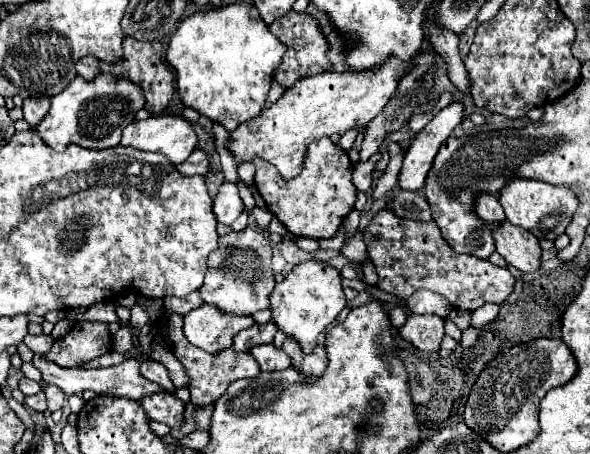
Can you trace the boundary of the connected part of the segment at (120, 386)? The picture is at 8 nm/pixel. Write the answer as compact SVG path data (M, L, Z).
M35 354L33 356L33 366L41 372L43 380L47 384L55 384L59 386L65 394L81 394L85 390L93 390L97 394L103 394L103 396L125 396L125 398L131 398L131 400L141 400L145 396L151 396L155 392L165 392L165 388L161 388L159 384L151 382L151 380L145 380L139 372L139 360L131 358L131 360L125 360L117 366L109 366L109 368L97 368L97 370L81 370L81 368L61 368L57 364L53 364L51 360L47 360L45 356L39 356Z

